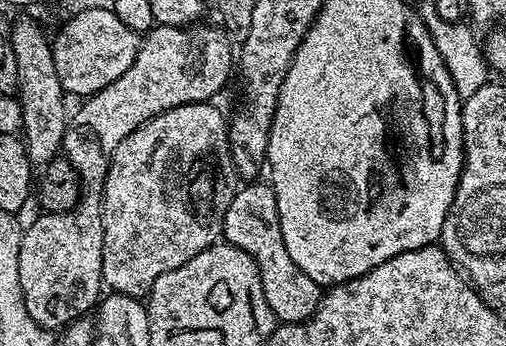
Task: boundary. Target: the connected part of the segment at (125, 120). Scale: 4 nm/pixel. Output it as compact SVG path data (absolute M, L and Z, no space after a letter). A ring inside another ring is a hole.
M200 22L185 28L177 26L165 26L160 24L151 29L140 39L139 49L137 50L137 58L133 58L133 66L129 66L129 70L125 70L125 74L121 74L121 78L117 78L117 82L113 82L109 86L105 86L105 90L94 92L91 96L86 97L82 101L83 104L79 108L79 112L72 111L67 121L67 129L63 135L62 155L71 163L73 170L78 174L81 184L81 195L75 207L69 212L48 212L39 214L39 217L32 222L28 228L22 229L19 238L19 257L17 258L17 274L21 278L21 294L25 298L25 310L29 310L29 318L33 318L33 322L37 322L37 326L48 330L62 330L68 324L72 324L75 320L84 319L88 315L87 311L94 309L101 299L101 293L104 291L103 283L103 179L107 176L107 168L111 165L111 155L113 150L117 150L117 146L121 146L121 138L125 138L129 134L133 134L133 130L137 130L146 120L152 120L155 116L176 108L182 104L202 104L210 101L211 96L215 96L227 84L231 72L233 76L233 45L228 38L226 31L222 27L214 28L208 22Z

